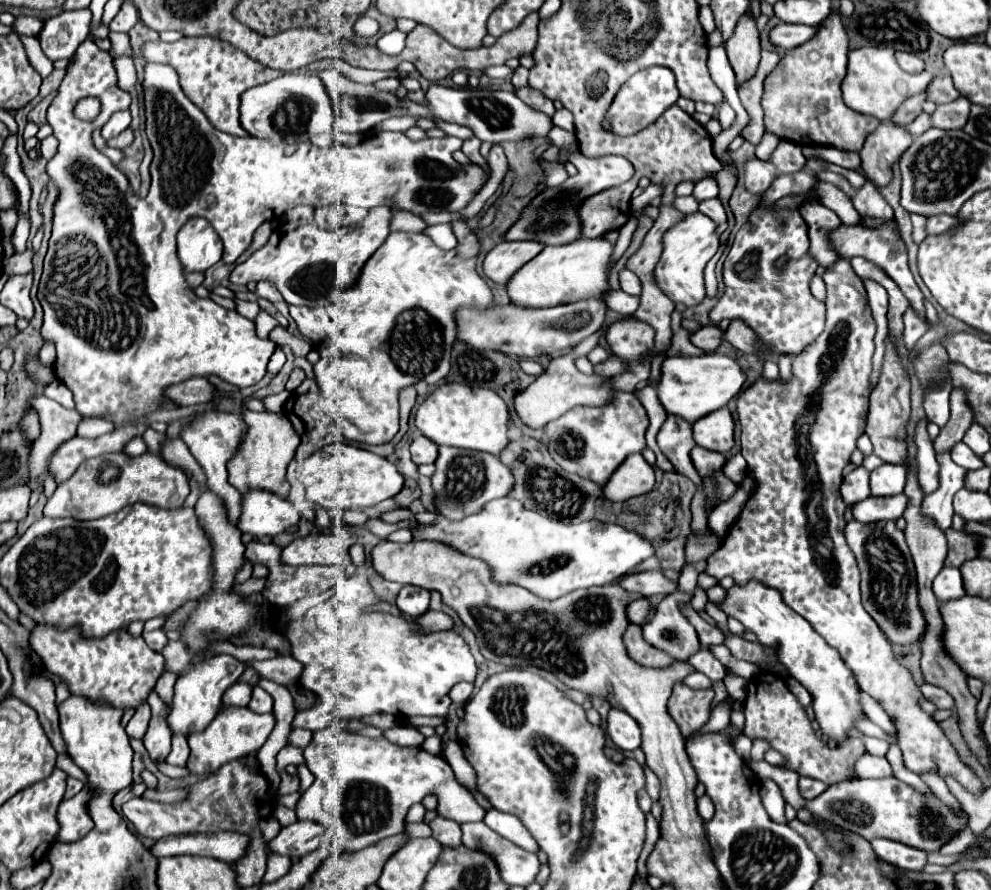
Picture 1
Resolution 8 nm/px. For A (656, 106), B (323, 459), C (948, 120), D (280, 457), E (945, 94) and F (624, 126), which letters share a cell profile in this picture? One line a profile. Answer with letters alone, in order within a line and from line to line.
A F
B
C
D
E

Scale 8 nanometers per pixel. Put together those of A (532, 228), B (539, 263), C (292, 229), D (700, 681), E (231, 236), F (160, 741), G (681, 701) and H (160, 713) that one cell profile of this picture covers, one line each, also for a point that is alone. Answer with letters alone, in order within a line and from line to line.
A
B
C
D
E
F H
G

